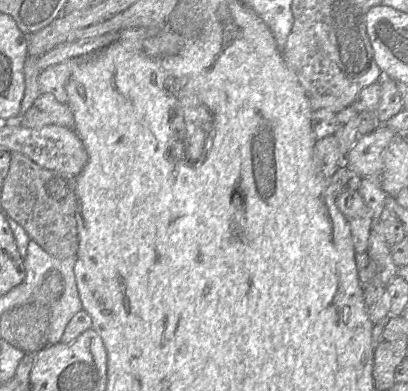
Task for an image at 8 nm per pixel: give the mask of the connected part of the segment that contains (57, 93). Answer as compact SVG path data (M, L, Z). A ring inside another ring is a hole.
M88 56L70 58L42 70L38 79L40 93L50 93L58 102L67 102L65 85L72 71Z

